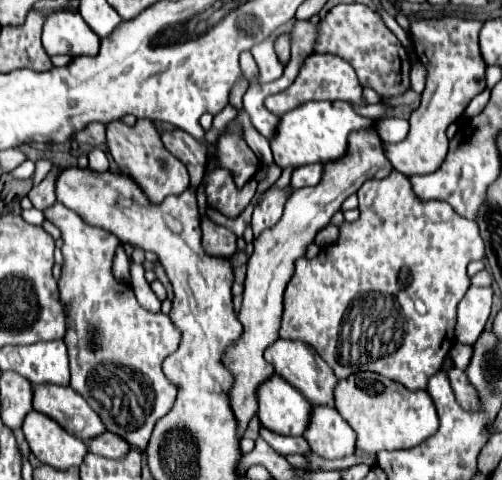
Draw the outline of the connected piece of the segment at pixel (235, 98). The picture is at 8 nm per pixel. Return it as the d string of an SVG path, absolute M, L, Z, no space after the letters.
M239 78L239 80L235 82L235 86L233 86L231 94L229 94L229 104L233 104L233 108L235 108L237 112L241 112L241 110L243 110L241 98L243 98L243 94L245 94L247 86L249 86L249 82L247 82L245 78Z

